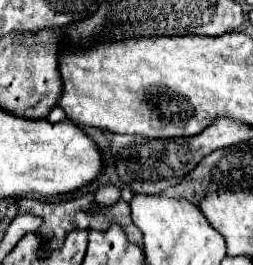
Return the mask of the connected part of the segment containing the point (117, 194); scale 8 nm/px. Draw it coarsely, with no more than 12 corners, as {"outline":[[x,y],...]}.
{"outline":[[113,185],[95,193],[95,205],[109,209],[121,199],[121,191]]}

